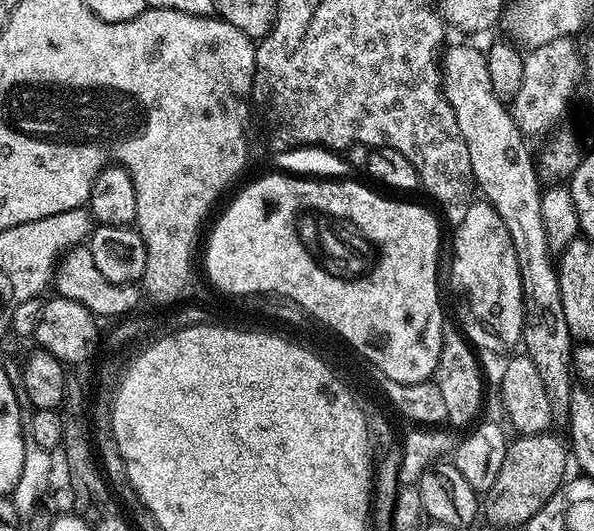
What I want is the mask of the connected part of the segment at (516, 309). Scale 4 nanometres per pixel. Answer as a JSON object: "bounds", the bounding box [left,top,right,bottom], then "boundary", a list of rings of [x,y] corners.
{"bounds":[451,202,523,352],"boundary":[[[486,202],[478,203],[468,203],[462,209],[463,217],[455,228],[455,237],[451,240],[451,284],[463,299],[459,312],[463,315],[461,328],[467,340],[476,349],[488,348],[489,351],[495,352],[498,348],[518,345],[523,335],[521,270],[517,266],[517,250],[513,250],[513,238],[509,238],[509,230],[503,224],[503,219],[499,217],[493,205]]]}

